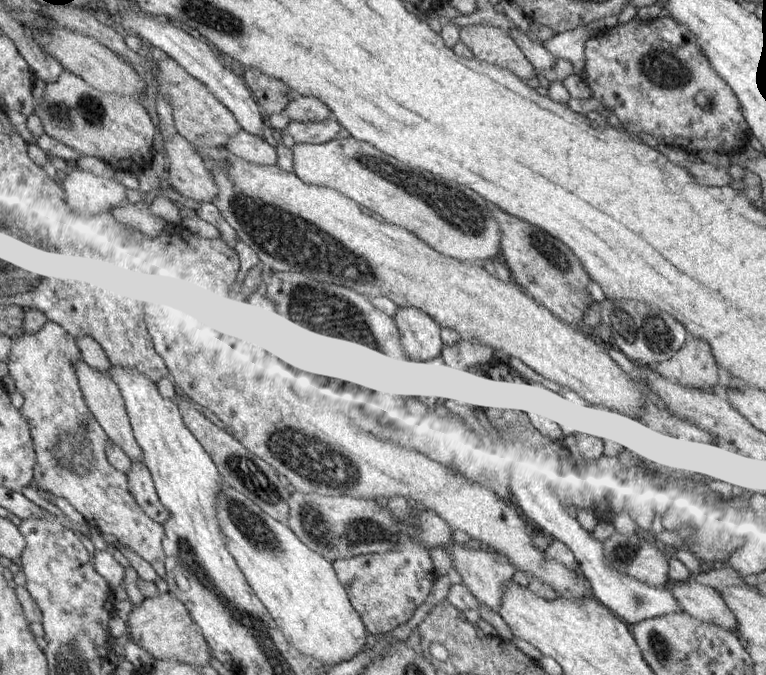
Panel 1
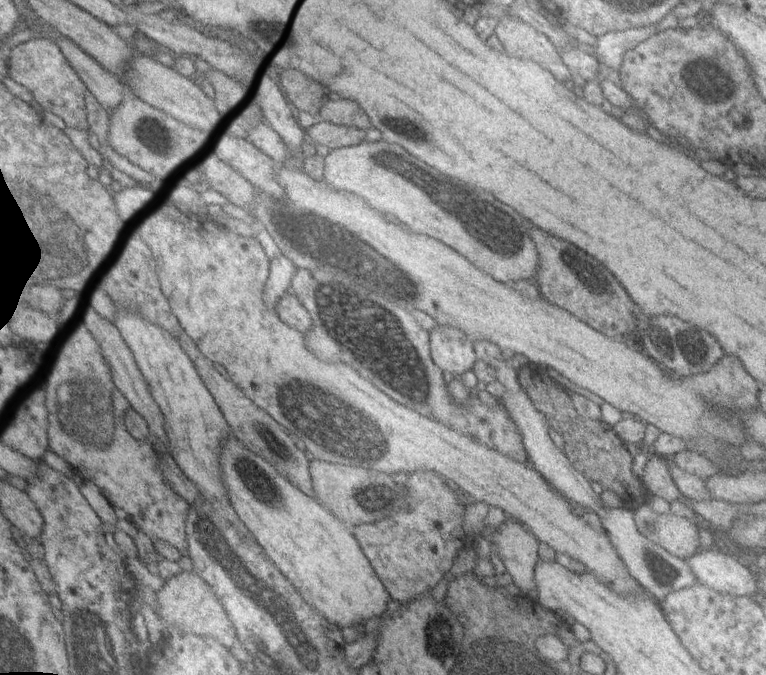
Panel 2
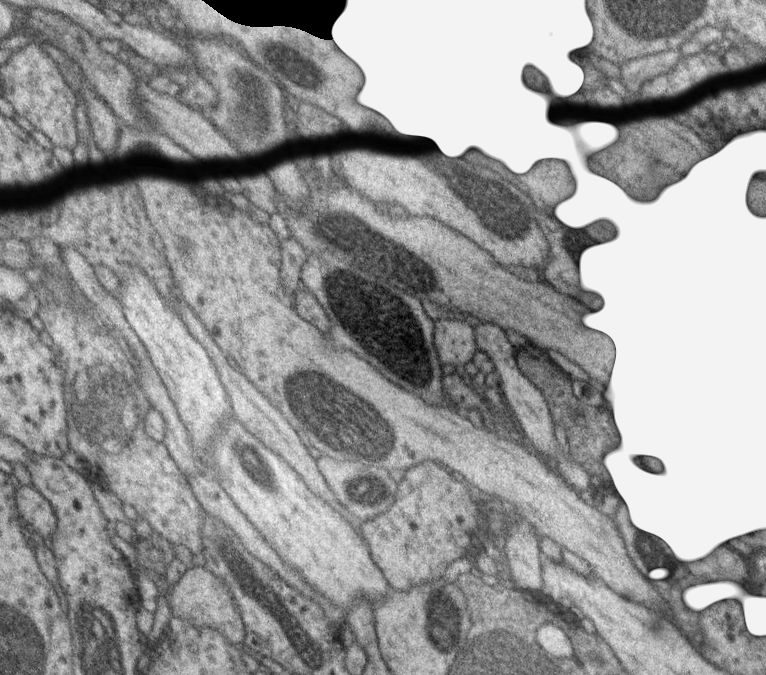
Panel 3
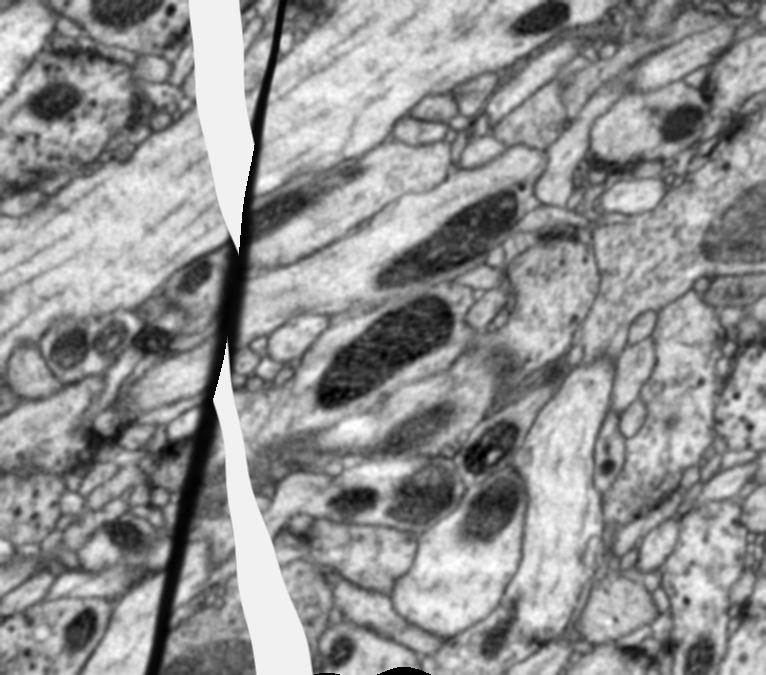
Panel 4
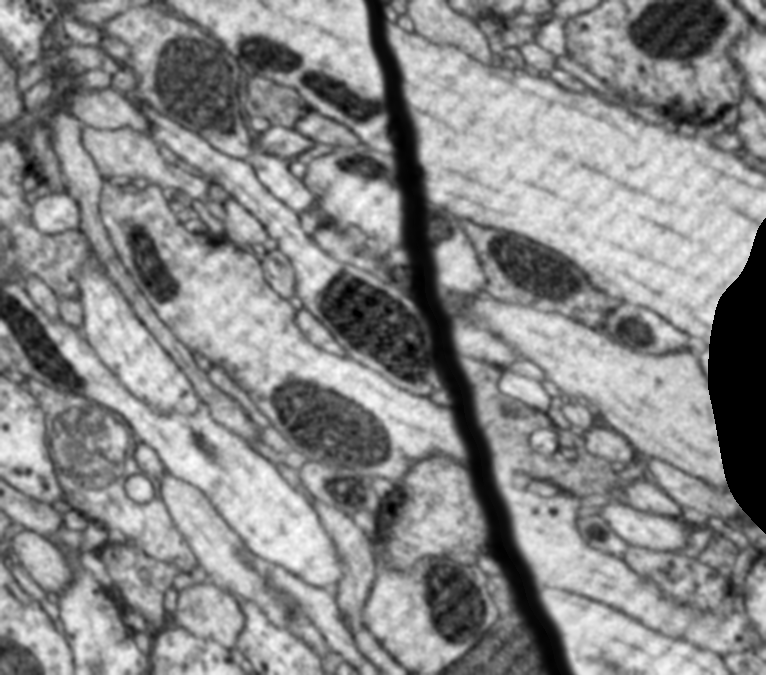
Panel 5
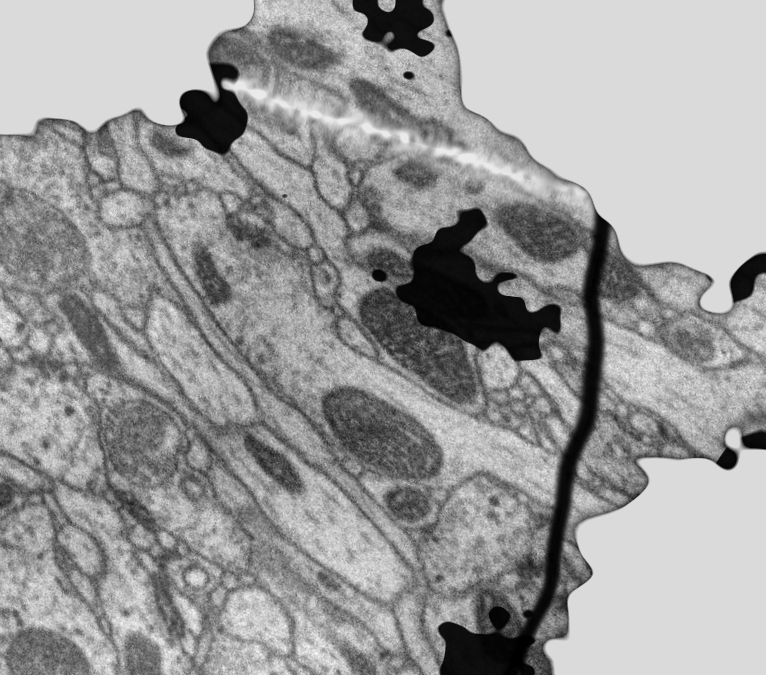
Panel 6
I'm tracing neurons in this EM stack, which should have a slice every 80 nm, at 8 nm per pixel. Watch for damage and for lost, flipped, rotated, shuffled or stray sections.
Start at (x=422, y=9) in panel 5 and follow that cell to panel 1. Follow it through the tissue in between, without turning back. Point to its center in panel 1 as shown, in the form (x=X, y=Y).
(x=491, y=45)

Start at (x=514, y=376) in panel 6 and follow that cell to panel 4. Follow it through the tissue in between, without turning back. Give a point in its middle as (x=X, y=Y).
(x=287, y=343)

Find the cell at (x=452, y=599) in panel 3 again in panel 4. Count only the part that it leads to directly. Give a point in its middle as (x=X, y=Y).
(x=367, y=672)

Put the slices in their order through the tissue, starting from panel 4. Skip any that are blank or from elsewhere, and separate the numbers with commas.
4, 1, 2, 3, 6, 5

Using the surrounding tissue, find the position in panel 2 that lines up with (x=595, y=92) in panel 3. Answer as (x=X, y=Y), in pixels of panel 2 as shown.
(x=581, y=59)

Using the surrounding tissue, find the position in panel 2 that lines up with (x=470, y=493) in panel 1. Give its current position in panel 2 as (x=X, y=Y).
(x=494, y=468)

